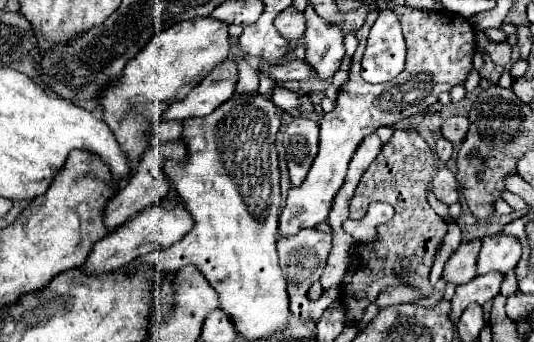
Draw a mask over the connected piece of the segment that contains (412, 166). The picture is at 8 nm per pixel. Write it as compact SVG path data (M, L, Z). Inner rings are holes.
M395 129L389 143L363 173L355 195L349 205L351 219L363 219L369 203L383 201L395 209L389 223L377 227L377 239L371 243L355 243L351 247L351 265L341 281L341 301L345 311L345 323L355 325L361 321L365 309L387 287L409 285L423 297L429 297L433 287L429 283L429 271L435 261L439 243L447 233L447 223L429 207L427 191L431 177L437 171L437 161L431 147L417 131Z

